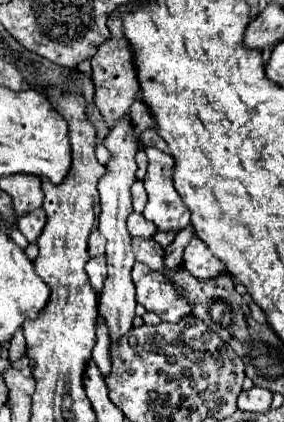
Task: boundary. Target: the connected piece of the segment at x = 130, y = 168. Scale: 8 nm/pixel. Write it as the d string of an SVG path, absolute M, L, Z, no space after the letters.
M121 118L105 138L105 148L111 152L111 160L105 164L107 172L99 180L99 196L101 196L101 216L99 216L99 232L107 240L107 270L109 276L105 280L105 288L101 292L99 300L99 314L107 322L109 328L109 338L111 344L117 344L123 334L127 334L133 328L133 318L135 318L135 286L131 282L131 268L133 268L133 252L131 252L131 236L127 232L125 220L133 212L131 208L131 184L137 180L137 164L135 164L135 154L137 154L137 144L133 138L133 128L129 126L129 118Z

